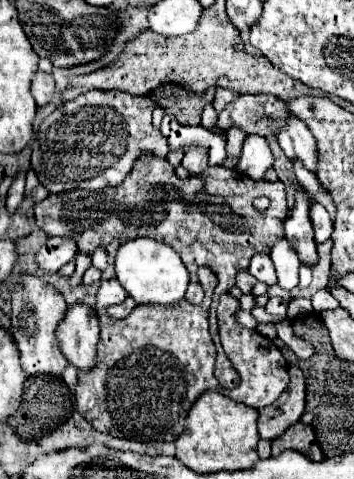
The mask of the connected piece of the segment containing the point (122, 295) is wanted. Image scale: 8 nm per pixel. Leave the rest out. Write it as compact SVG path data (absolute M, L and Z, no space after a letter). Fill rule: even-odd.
M115 278L101 280L101 286L99 286L99 292L95 298L97 298L97 308L109 308L109 306L123 302L127 298L127 292Z

